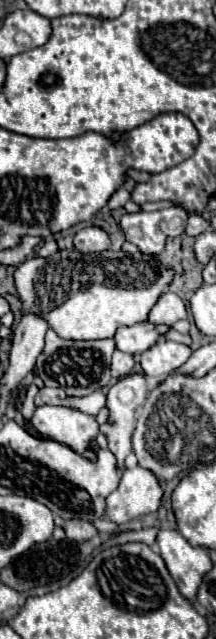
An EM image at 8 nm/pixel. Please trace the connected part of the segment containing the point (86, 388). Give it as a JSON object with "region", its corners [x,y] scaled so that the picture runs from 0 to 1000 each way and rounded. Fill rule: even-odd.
{"region":[[[236,513],[208,526],[208,548],[181,554],[171,570],[153,582],[208,598],[227,607],[292,607],[329,620],[403,620],[412,613],[440,613],[458,607],[486,607],[514,601],[514,582],[505,582],[505,563],[532,551],[532,532],[301,532],[264,526]]]}

